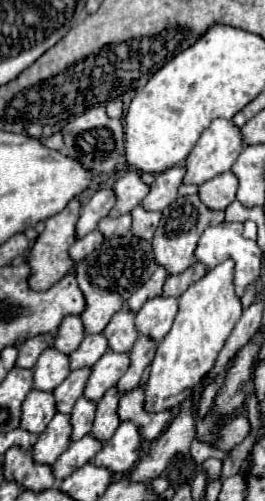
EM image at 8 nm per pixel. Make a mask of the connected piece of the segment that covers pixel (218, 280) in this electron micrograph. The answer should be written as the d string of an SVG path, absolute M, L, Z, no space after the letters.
M233 259L219 263L209 269L205 277L195 281L179 297L179 313L171 331L159 343L155 359L151 363L151 375L145 391L145 409L147 411L165 411L179 407L187 397L189 389L197 387L203 377L213 369L219 351L229 339L237 319L241 317L243 305L241 297L235 293L233 285Z

